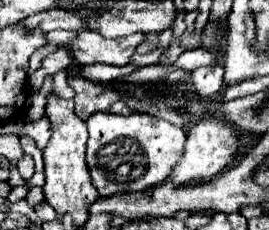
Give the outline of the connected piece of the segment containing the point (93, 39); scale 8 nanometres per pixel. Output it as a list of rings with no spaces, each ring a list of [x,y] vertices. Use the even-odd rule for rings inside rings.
[[[79,30],[75,34],[77,38],[71,40],[67,48],[77,64],[103,62],[103,64],[113,64],[113,66],[125,66],[135,54],[137,44],[141,44],[143,40],[143,34],[131,34],[117,40],[103,38],[91,30]]]

